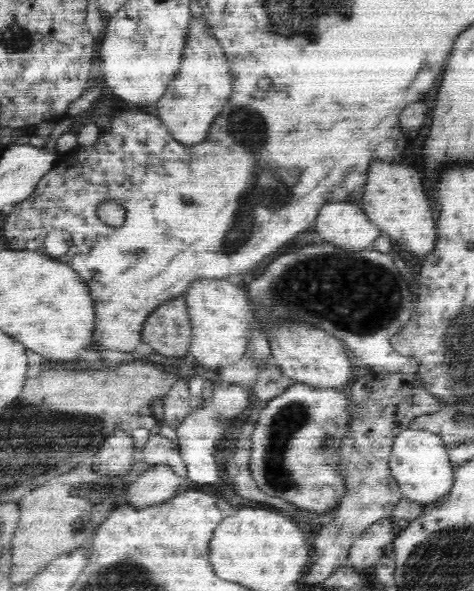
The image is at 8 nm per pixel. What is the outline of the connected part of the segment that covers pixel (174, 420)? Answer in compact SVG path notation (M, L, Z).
M180 377L172 384L166 397L162 399L164 401L164 422L170 428L178 428L190 414L191 394L188 392L188 386L188 379Z

